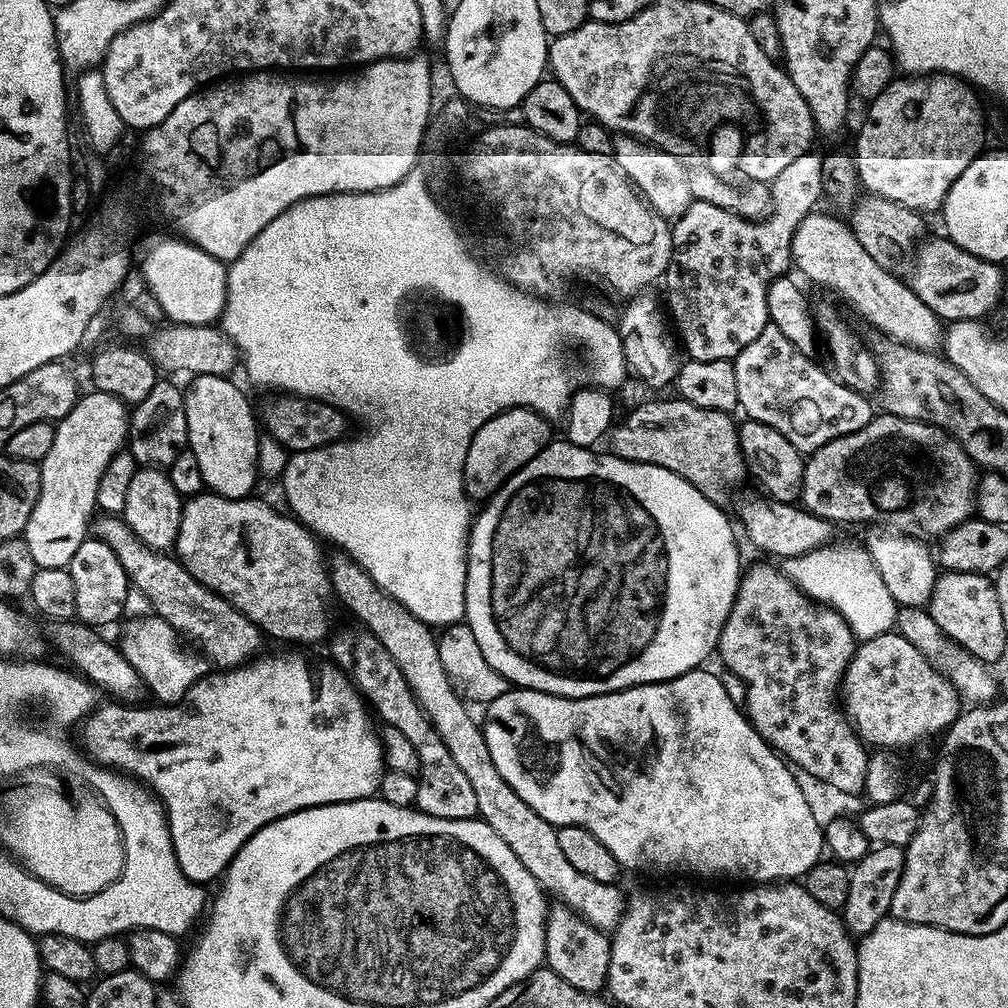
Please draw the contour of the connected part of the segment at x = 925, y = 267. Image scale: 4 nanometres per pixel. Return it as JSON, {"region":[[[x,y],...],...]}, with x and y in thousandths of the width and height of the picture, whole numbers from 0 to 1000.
{"region":[[[918,236],[913,239],[907,261],[903,267],[903,281],[907,292],[927,308],[927,312],[933,314],[934,318],[943,319],[946,317],[976,317],[979,310],[993,301],[992,293],[996,290],[996,274],[992,271],[993,263],[986,258],[975,258],[950,244],[945,238],[934,236],[924,238]]]}

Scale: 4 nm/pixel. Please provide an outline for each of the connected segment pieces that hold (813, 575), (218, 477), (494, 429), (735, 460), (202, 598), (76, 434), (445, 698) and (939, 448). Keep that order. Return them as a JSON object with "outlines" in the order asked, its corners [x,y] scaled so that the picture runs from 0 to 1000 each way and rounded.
{"outlines":[[[[826,538],[804,550],[783,552],[777,557],[776,566],[805,595],[835,609],[850,636],[856,637],[864,631],[886,626],[889,623],[891,601],[883,585],[879,585],[879,577],[875,577],[875,569],[871,569],[871,562],[867,562],[860,543],[833,539]]],[[[204,371],[190,373],[188,378],[183,389],[187,444],[192,454],[196,454],[196,466],[200,466],[203,481],[213,491],[229,496],[249,493],[256,475],[255,456],[260,433],[245,391],[233,381],[233,376],[224,373]]],[[[504,405],[475,425],[467,436],[459,463],[460,484],[465,495],[483,497],[527,454],[549,438],[547,418],[528,405]]],[[[668,395],[668,397],[643,397],[640,401],[635,401],[619,418],[612,420],[610,424],[606,426],[605,436],[607,435],[607,444],[605,444],[606,451],[616,452],[618,456],[628,456],[634,460],[648,460],[649,462],[657,462],[661,466],[665,466],[669,470],[673,470],[677,474],[681,474],[681,478],[685,478],[688,481],[693,488],[702,496],[708,497],[709,500],[715,502],[721,501],[722,491],[725,490],[726,484],[730,484],[737,478],[738,472],[740,476],[740,459],[738,457],[738,451],[734,445],[734,427],[731,418],[726,418],[727,414],[720,409],[713,409],[712,407],[700,407],[696,403],[688,403],[685,399],[674,395]]],[[[100,511],[94,517],[93,532],[96,536],[103,536],[105,542],[113,546],[117,558],[121,558],[121,562],[127,567],[128,580],[134,586],[136,583],[147,594],[150,601],[148,604],[170,619],[176,628],[190,633],[199,643],[196,643],[197,646],[215,664],[237,663],[259,646],[260,628],[256,620],[248,617],[244,609],[228,601],[228,597],[224,597],[214,587],[200,581],[174,551],[146,544],[118,511]]],[[[87,387],[76,396],[69,411],[56,421],[54,442],[38,461],[40,489],[22,529],[37,563],[66,563],[77,542],[88,535],[91,508],[96,507],[97,478],[109,454],[124,443],[128,420],[128,402],[113,391]]],[[[333,550],[333,553],[324,557],[325,575],[329,578],[329,589],[334,596],[338,595],[351,610],[356,618],[379,641],[383,641],[387,653],[395,657],[395,665],[403,673],[407,685],[413,689],[417,702],[425,709],[425,715],[433,722],[433,727],[438,732],[442,744],[446,744],[450,756],[462,768],[466,780],[470,784],[470,792],[474,792],[474,810],[510,843],[514,855],[530,867],[545,890],[553,889],[555,896],[569,902],[581,915],[585,915],[596,925],[603,927],[611,922],[613,915],[619,909],[621,900],[620,886],[615,886],[612,878],[601,875],[591,875],[582,867],[577,867],[564,856],[559,847],[556,838],[555,824],[542,812],[538,812],[494,768],[494,760],[486,752],[486,744],[482,740],[480,723],[475,717],[468,715],[464,707],[465,699],[451,687],[443,672],[442,664],[438,661],[434,639],[434,628],[426,620],[421,619],[399,597],[395,597],[373,580],[371,573],[362,565],[355,557],[344,550]]],[[[869,411],[859,423],[855,423],[855,427],[819,438],[819,442],[815,442],[811,448],[807,448],[801,453],[793,499],[800,507],[807,508],[809,512],[819,514],[830,522],[836,522],[836,520],[869,521],[883,528],[894,528],[896,532],[908,532],[921,538],[924,537],[924,532],[926,534],[938,532],[943,524],[950,522],[955,516],[961,515],[965,511],[970,500],[970,471],[968,472],[967,467],[969,468],[969,465],[966,463],[964,455],[960,453],[956,443],[948,438],[948,434],[937,429],[931,423],[916,421],[914,417],[900,417],[894,413]]]]}

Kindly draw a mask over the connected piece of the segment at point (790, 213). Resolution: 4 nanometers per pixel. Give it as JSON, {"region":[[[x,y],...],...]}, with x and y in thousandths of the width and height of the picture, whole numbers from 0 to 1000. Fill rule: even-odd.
{"region":[[[803,149],[795,153],[772,177],[765,180],[766,209],[751,220],[740,218],[726,209],[716,208],[704,200],[688,198],[681,212],[672,217],[667,227],[667,261],[660,271],[661,304],[670,321],[676,342],[683,350],[682,354],[690,358],[726,357],[744,339],[752,335],[764,319],[760,292],[767,279],[779,273],[787,263],[787,232],[791,224],[811,205],[810,202],[819,190],[817,174],[817,155]]]}

